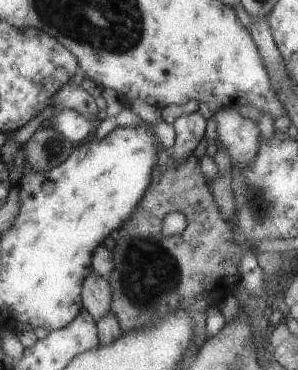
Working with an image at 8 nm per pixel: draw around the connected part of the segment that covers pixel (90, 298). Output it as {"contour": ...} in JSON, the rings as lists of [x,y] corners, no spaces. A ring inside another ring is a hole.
{"contour":[[[92,271],[83,282],[81,299],[84,308],[96,322],[110,314],[111,296],[108,279]]]}

